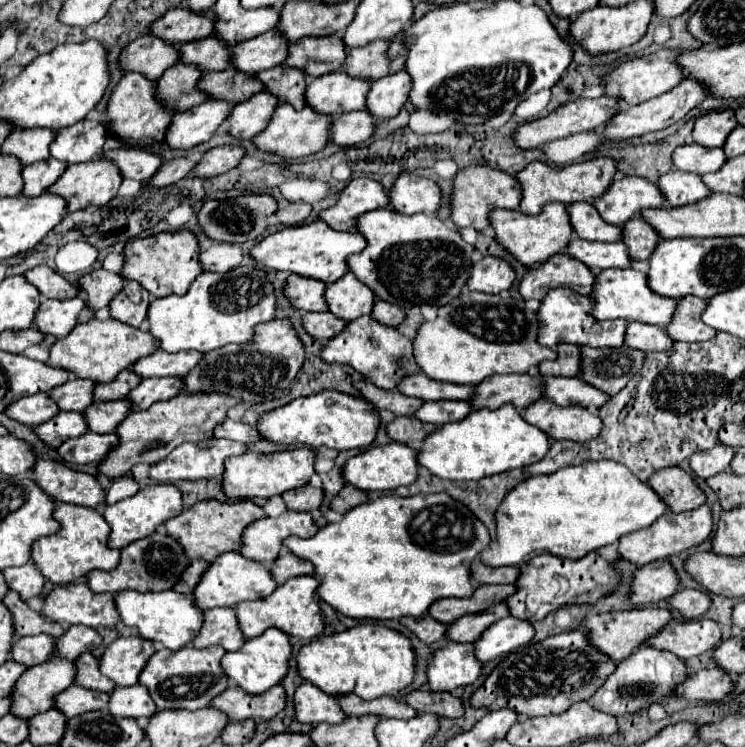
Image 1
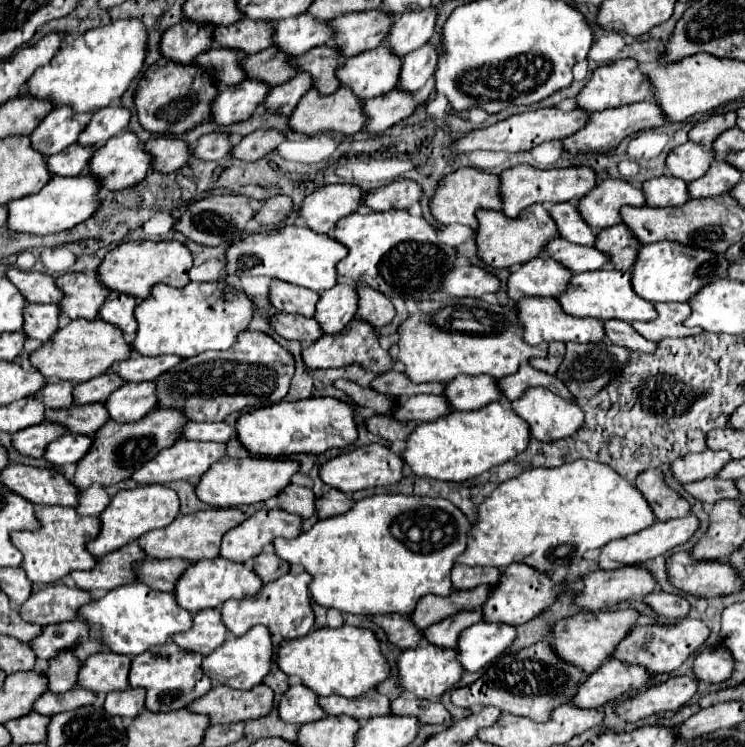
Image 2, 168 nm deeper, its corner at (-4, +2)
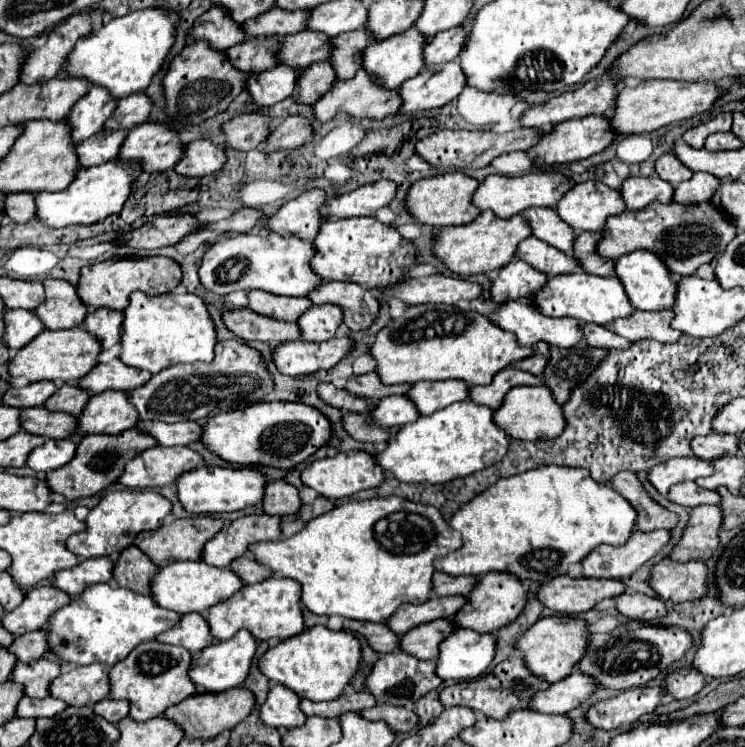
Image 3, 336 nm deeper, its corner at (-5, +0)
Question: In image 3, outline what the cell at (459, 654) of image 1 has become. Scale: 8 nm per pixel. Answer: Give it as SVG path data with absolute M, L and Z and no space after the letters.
M398 651L398 653L382 655L376 661L372 675L366 679L366 685L378 703L390 703L390 705L400 705L400 707L412 709L412 705L420 697L424 697L432 689L438 689L442 685L442 679L436 673L436 661L420 661L414 655Z

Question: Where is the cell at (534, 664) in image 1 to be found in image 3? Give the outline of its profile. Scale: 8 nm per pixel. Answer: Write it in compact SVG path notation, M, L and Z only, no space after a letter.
M520 655L510 657L502 663L498 663L492 673L488 673L486 677L482 675L480 679L474 681L462 681L450 687L444 687L440 691L440 701L444 707L454 707L454 705L464 705L464 707L472 707L474 711L482 711L486 717L494 717L494 719L506 719L512 711L518 709L528 709L530 699L534 697L534 693L538 691L546 691L550 687L548 681L536 677L524 663L524 659Z

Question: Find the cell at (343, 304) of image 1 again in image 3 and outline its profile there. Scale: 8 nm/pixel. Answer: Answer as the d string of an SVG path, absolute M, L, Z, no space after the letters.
M326 303L326 305L312 305L300 319L300 331L304 341L322 343L336 335L336 329L342 325L344 313L338 305Z

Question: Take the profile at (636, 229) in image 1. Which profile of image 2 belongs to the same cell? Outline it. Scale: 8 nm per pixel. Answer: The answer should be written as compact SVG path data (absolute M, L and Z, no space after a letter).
M619 223L611 229L603 229L597 233L595 249L603 249L607 257L611 257L611 265L615 269L631 271L639 251L639 241L623 223Z

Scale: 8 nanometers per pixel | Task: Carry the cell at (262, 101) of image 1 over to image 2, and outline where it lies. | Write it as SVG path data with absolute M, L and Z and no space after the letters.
M297 73L291 81L277 85L269 91L265 107L269 111L291 115L303 93L307 93L309 89L311 89L311 77L307 77L307 73Z

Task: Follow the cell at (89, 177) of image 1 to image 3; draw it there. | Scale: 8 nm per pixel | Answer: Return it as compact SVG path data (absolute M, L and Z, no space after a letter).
M142 123L126 133L126 139L118 151L120 161L140 163L142 171L162 173L172 169L184 153L184 145L178 141L178 133L160 123Z

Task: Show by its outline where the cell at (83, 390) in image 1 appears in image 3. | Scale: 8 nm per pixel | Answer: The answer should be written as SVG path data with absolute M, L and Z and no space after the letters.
M36 381L36 383L28 383L22 389L8 391L8 395L4 395L4 403L12 407L20 407L20 409L40 407L54 393L56 393L56 385L52 381Z

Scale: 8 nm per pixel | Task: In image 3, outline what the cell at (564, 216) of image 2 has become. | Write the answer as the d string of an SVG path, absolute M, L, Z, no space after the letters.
M530 207L524 217L528 217L532 225L534 237L552 243L554 247L560 247L560 251L574 251L574 229L560 219L560 215L554 209L548 207Z

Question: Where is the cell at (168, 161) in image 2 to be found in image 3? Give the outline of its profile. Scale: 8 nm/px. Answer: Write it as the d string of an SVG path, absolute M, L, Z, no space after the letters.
M198 139L184 147L184 157L176 163L174 171L186 177L204 177L218 171L224 163L224 145L214 145L208 139Z

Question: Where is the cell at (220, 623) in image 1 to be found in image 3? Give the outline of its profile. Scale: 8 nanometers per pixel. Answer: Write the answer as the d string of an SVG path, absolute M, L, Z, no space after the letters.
M200 613L182 615L180 623L176 627L172 627L172 631L166 631L164 635L156 637L156 641L186 647L192 655L214 643L208 621Z

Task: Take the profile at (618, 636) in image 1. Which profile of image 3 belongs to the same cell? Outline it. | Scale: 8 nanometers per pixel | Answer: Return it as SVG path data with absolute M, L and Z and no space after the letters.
M552 615L552 617L544 617L544 619L536 621L534 627L530 627L518 639L518 651L526 659L526 665L530 667L530 671L536 673L536 677L556 683L556 681L572 675L576 665L586 655L588 641L590 641L590 631L588 631L588 623L584 619Z

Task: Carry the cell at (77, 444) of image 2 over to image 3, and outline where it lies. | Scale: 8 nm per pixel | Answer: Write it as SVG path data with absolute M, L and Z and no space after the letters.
M46 439L44 445L36 447L28 457L28 467L34 471L54 471L70 463L76 455L74 439Z

